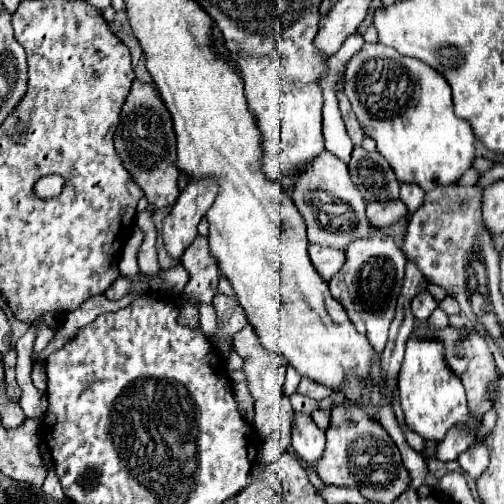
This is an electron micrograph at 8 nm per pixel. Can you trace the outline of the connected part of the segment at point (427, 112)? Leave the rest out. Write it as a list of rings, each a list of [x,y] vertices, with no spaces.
[[[364,44],[346,66],[344,94],[350,100],[364,134],[376,142],[378,152],[392,166],[398,182],[414,182],[428,192],[440,184],[454,184],[468,168],[472,168],[476,158],[474,130],[466,120],[456,118],[446,78],[428,64],[402,56],[394,48],[386,48],[382,44]]]

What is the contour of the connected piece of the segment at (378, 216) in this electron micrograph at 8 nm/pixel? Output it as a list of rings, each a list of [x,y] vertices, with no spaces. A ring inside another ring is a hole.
[[[388,200],[388,202],[368,202],[366,216],[376,228],[388,228],[408,216],[408,208],[402,200]]]

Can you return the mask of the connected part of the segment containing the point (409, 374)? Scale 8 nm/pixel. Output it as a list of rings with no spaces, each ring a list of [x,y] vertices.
[[[410,334],[398,378],[398,392],[400,408],[404,412],[408,428],[418,432],[426,440],[440,442],[448,428],[452,428],[458,422],[470,420],[464,386],[460,378],[450,370],[444,358],[444,344],[436,338],[420,338],[416,334]]]

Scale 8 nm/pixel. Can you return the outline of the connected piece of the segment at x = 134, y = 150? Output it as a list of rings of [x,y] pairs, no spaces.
[[[138,80],[132,84],[132,90],[120,112],[114,142],[124,168],[130,172],[134,182],[144,192],[148,204],[152,204],[156,210],[170,208],[180,194],[178,190],[180,170],[176,168],[176,136],[170,112],[166,110],[162,98],[158,96],[152,84],[142,84]]]

